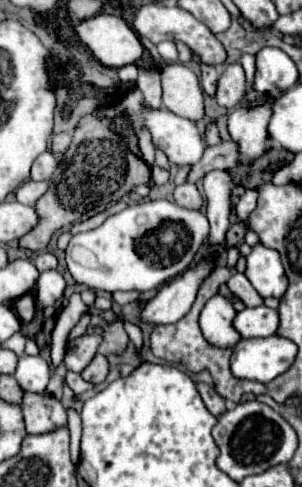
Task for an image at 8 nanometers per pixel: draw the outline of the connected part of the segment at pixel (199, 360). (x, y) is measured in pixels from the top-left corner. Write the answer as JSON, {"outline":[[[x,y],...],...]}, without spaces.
{"outline":[[[209,276],[209,278],[203,282],[203,286],[201,286],[201,290],[199,290],[199,294],[197,294],[197,300],[195,300],[195,304],[191,306],[191,310],[189,310],[187,316],[183,316],[183,318],[181,318],[179,322],[175,322],[175,324],[157,324],[157,326],[153,328],[153,332],[151,332],[151,352],[153,352],[157,358],[165,360],[165,362],[183,364],[189,372],[209,370],[209,374],[211,374],[213,380],[215,380],[215,390],[217,390],[223,398],[229,398],[229,400],[233,400],[233,402],[239,402],[241,396],[245,393],[250,392],[255,395],[265,394],[266,386],[257,381],[235,378],[235,376],[231,374],[231,352],[229,352],[229,350],[219,350],[219,348],[207,344],[205,338],[203,338],[203,334],[201,334],[201,330],[199,330],[199,324],[197,324],[199,312],[201,312],[203,304],[205,304],[211,296],[215,296],[215,294],[219,292],[219,286],[221,286],[221,276]]]}

